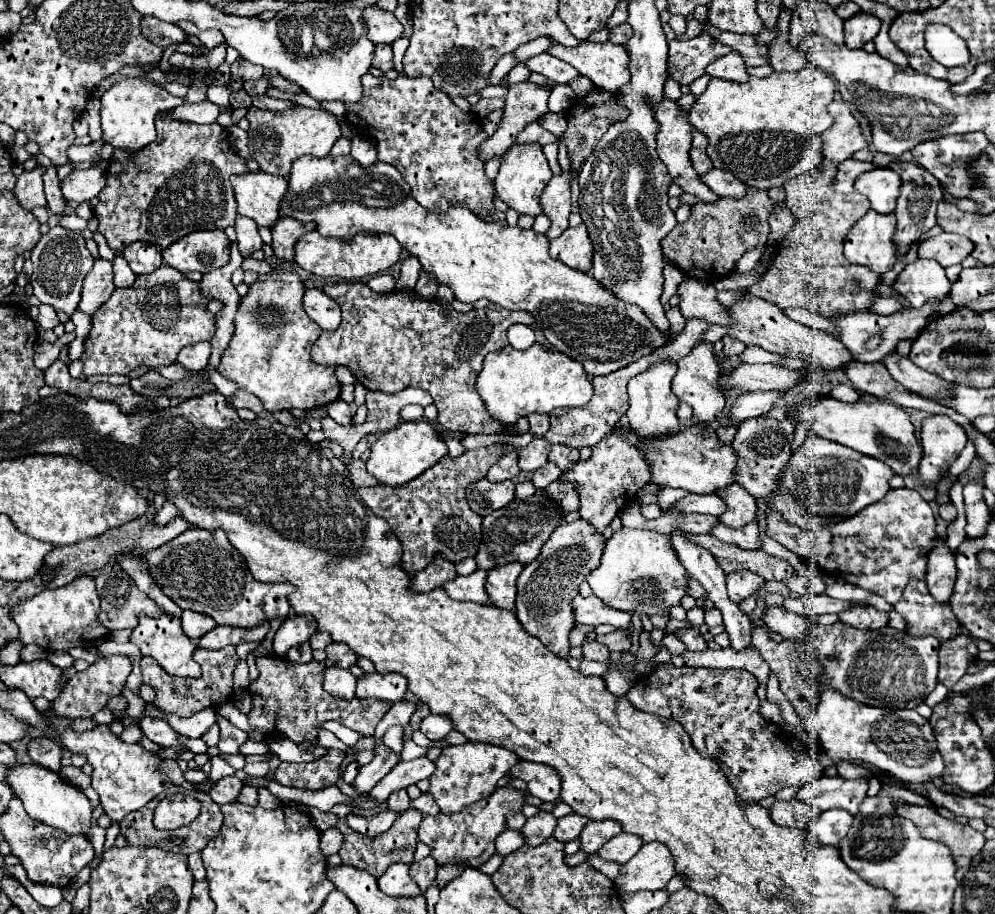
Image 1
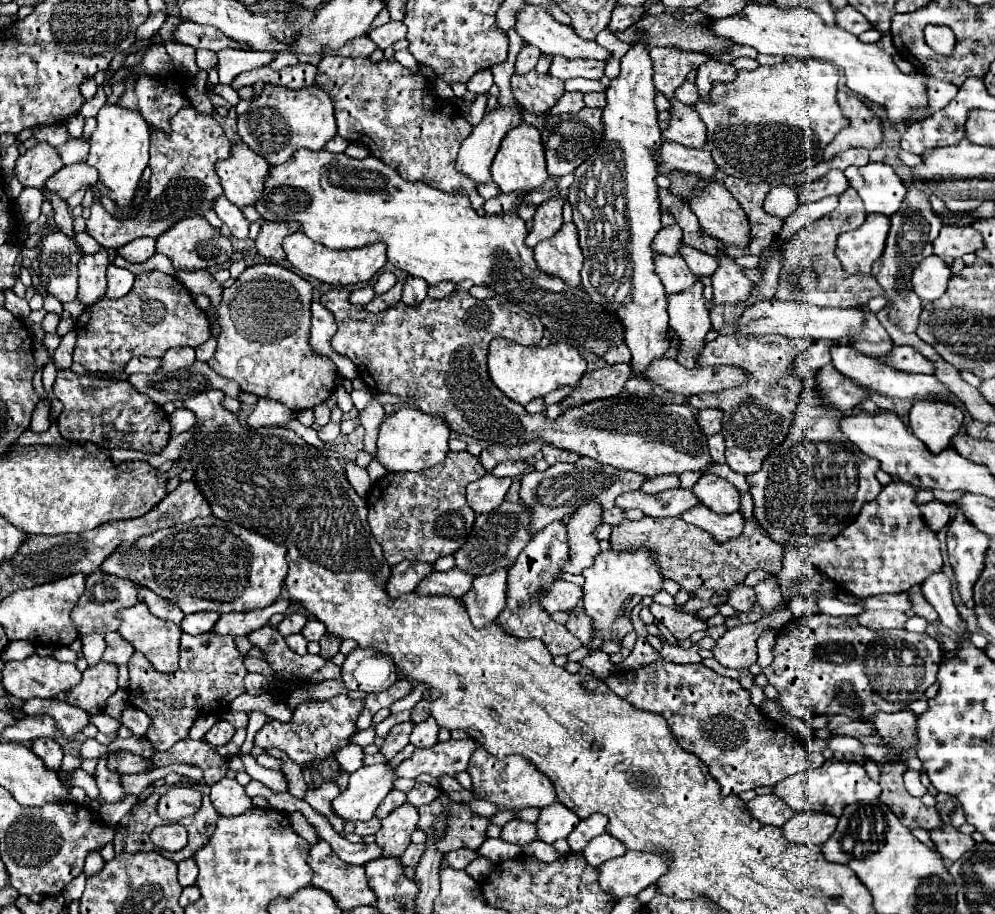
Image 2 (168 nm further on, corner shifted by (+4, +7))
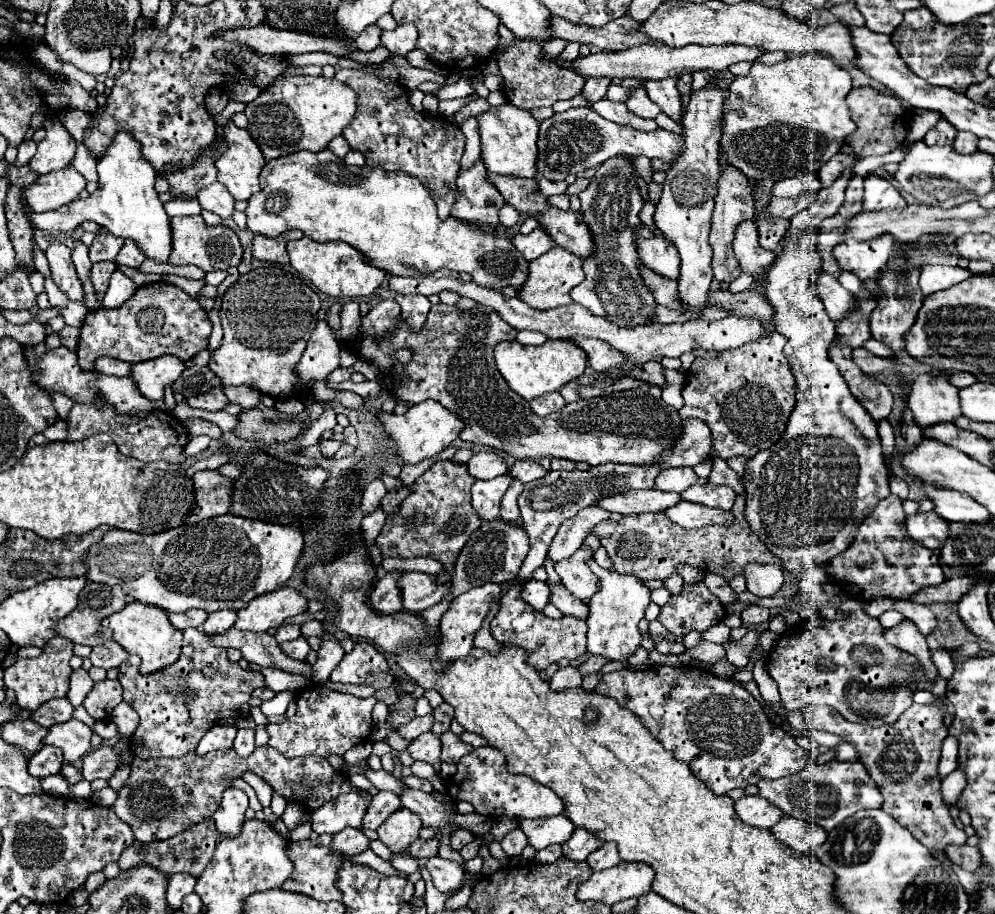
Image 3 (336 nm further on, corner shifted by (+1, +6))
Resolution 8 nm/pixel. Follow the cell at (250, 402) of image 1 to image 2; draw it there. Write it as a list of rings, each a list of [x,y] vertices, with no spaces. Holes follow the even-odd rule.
[[[199,361],[193,363],[191,367],[171,373],[151,373],[151,375],[133,373],[129,381],[137,391],[149,395],[157,405],[177,399],[185,401],[189,397],[199,395],[203,387],[219,389],[233,399],[239,399],[239,395],[243,393],[237,383],[213,373],[213,369],[207,363],[199,363]]]

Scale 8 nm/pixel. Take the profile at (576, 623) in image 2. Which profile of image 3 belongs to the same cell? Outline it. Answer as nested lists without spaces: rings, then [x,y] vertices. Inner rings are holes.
[[[548,584],[550,588],[550,602],[566,616],[576,616],[580,620],[586,620],[588,616],[588,606],[580,604],[562,584]]]

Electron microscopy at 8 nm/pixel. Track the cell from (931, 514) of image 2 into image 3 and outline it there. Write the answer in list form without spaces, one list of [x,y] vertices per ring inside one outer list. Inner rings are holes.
[[[926,512],[926,514],[912,514],[906,516],[906,532],[912,536],[914,544],[924,544],[924,548],[940,548],[944,544],[946,534],[948,534],[948,522],[940,520],[936,512]]]

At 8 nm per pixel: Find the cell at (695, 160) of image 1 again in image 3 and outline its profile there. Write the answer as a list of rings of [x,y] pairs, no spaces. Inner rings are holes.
[[[676,78],[646,80],[644,88],[648,92],[648,98],[654,104],[658,104],[664,114],[668,114],[672,120],[680,122],[680,118],[682,118],[682,104],[680,104],[680,92],[676,88]]]

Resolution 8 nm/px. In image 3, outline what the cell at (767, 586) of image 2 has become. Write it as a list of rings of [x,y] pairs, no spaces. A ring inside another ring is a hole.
[[[746,564],[744,578],[754,596],[774,596],[784,584],[784,572],[776,564]]]

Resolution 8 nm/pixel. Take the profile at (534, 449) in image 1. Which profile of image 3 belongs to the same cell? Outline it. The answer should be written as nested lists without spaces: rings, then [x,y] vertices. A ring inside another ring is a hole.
[[[478,452],[468,460],[468,472],[470,476],[478,480],[492,480],[496,476],[506,474],[506,462],[500,454],[496,452]]]

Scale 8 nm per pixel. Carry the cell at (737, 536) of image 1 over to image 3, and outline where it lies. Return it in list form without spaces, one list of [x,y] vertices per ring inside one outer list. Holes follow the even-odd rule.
[[[684,502],[668,508],[664,512],[666,518],[670,518],[674,524],[684,526],[684,528],[700,528],[700,526],[710,526],[710,524],[730,524],[732,522],[732,512],[724,510],[714,510],[702,504],[694,502]]]

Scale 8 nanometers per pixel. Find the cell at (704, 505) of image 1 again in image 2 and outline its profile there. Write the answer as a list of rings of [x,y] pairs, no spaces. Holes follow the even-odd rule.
[[[637,489],[621,493],[615,499],[615,505],[623,509],[641,509],[649,517],[669,517],[669,515],[677,517],[683,511],[701,505],[701,501],[695,497],[693,491],[687,489],[669,489],[657,495],[647,495],[641,489]]]

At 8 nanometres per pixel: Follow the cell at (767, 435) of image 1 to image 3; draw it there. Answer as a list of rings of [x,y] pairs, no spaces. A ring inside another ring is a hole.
[[[772,332],[760,340],[748,342],[734,350],[720,352],[714,360],[696,358],[686,374],[686,386],[682,390],[684,406],[678,410],[680,418],[700,418],[712,430],[712,458],[732,458],[746,456],[752,458],[756,452],[770,448],[786,430],[788,416],[796,404],[796,380],[788,368],[786,356],[782,352],[786,340],[782,334]]]

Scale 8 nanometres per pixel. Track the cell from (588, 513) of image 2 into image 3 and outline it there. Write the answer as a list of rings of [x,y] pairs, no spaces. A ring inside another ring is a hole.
[[[580,548],[576,550],[576,554],[570,558],[570,562],[562,560],[556,564],[556,572],[562,578],[562,584],[570,590],[570,594],[574,596],[574,592],[590,592],[590,578],[594,576],[592,570],[586,566],[586,560],[592,556],[590,550]]]

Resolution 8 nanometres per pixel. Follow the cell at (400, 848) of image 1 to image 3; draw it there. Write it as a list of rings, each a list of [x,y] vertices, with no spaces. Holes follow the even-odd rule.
[[[400,808],[386,820],[384,826],[378,828],[378,836],[392,852],[404,852],[414,840],[418,840],[420,828],[420,818],[414,812]]]

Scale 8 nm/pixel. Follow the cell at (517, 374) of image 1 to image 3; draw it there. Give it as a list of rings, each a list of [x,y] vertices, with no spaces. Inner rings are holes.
[[[546,340],[542,346],[524,346],[520,342],[502,342],[494,350],[496,366],[508,386],[524,400],[532,400],[546,392],[554,392],[578,378],[586,368],[586,352],[568,340]]]

